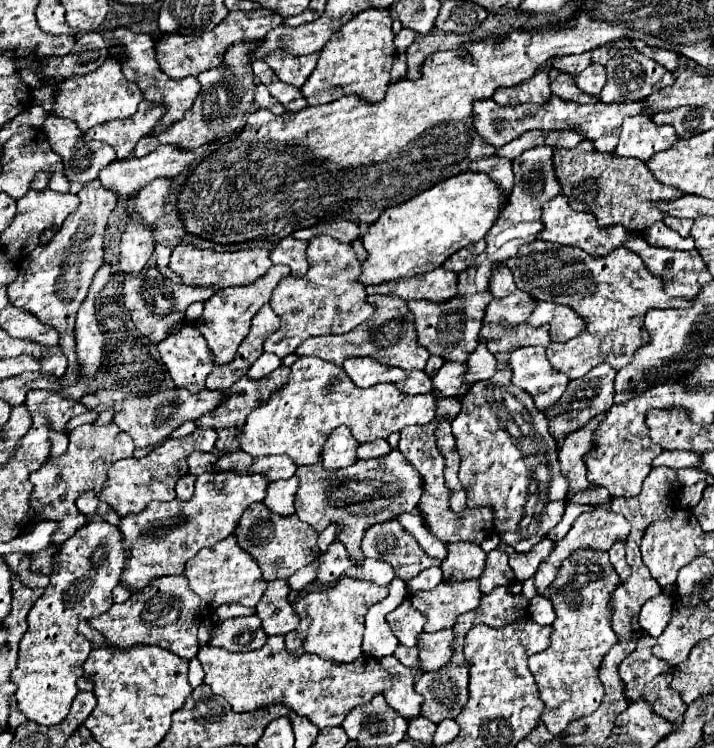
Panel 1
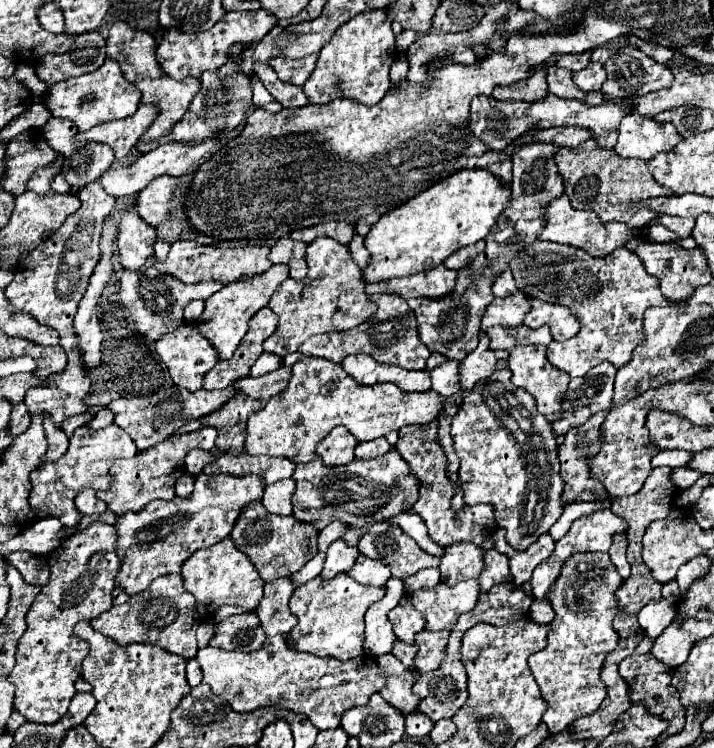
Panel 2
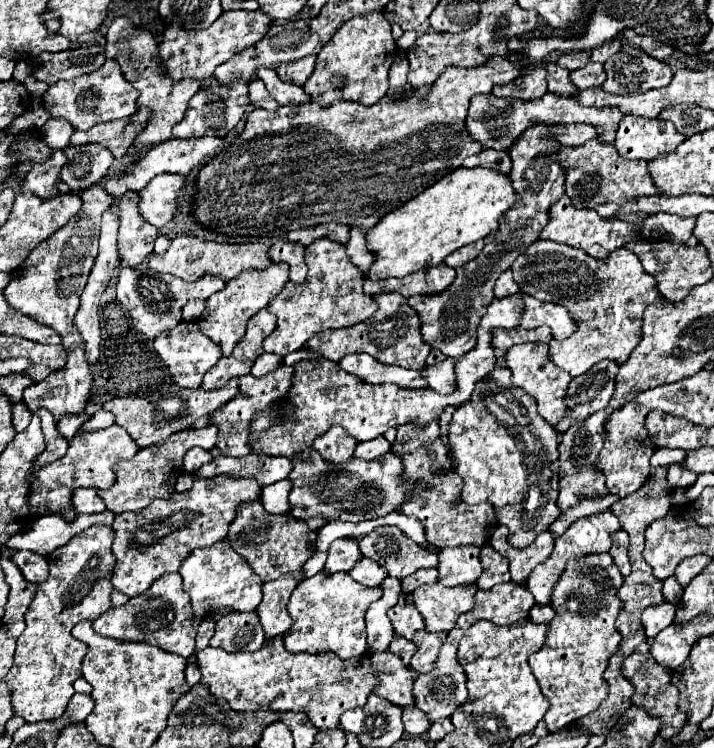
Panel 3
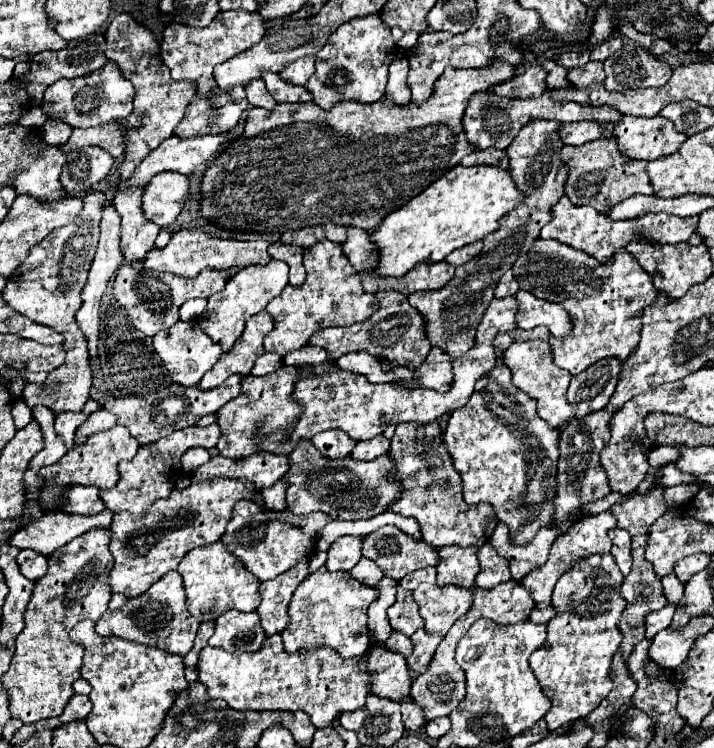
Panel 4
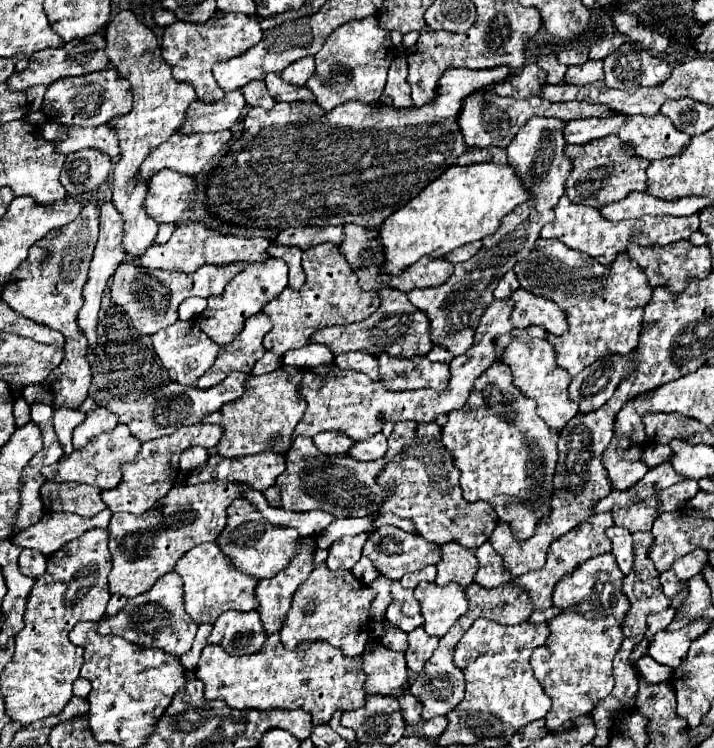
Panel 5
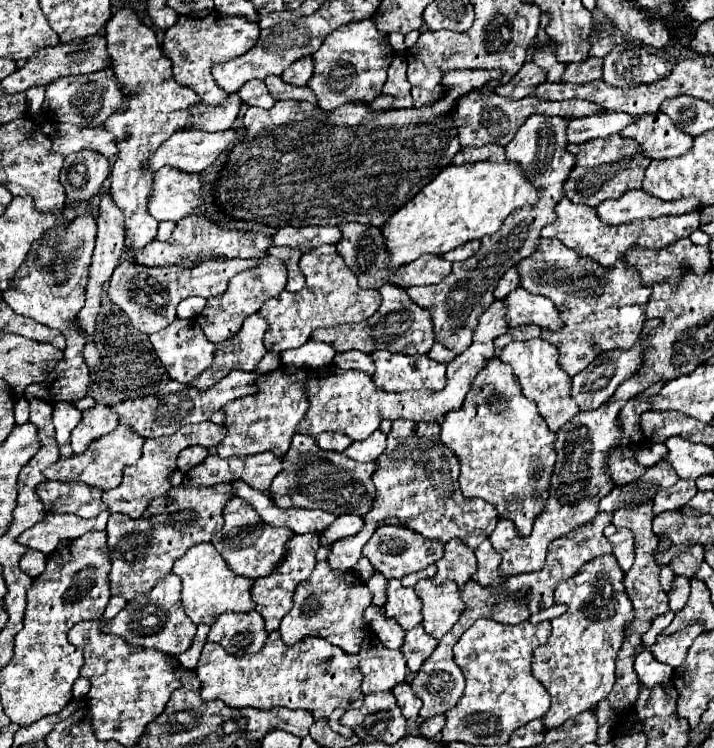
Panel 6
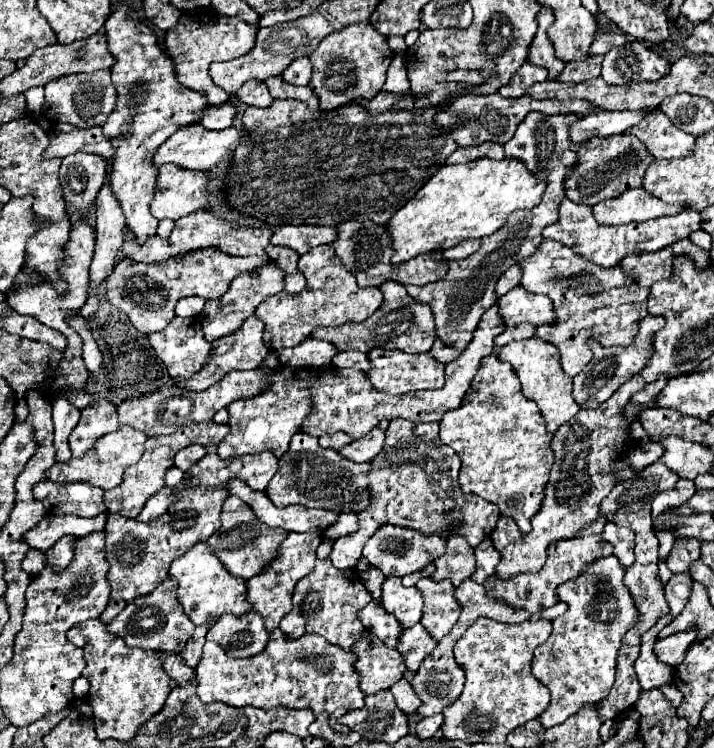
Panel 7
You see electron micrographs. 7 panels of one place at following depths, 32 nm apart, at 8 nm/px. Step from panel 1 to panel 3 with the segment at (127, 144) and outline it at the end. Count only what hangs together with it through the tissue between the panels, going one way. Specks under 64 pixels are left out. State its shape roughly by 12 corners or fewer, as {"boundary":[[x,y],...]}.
{"boundary":[[140,108],[134,118],[112,120],[72,134],[74,146],[92,143],[126,156],[152,112]]}

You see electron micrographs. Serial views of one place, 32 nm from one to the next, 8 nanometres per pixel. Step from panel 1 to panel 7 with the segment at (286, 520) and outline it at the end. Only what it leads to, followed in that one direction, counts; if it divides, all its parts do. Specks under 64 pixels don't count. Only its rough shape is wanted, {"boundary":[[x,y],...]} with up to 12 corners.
{"boundary":[[230,496],[208,546],[234,576],[268,568],[290,532]]}

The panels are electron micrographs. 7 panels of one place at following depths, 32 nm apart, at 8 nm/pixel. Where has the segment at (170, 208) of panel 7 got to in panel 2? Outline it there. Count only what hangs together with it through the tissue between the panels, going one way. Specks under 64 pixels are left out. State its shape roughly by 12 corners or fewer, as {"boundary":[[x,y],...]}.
{"boundary":[[158,176],[136,196],[144,222],[168,220],[174,176]]}

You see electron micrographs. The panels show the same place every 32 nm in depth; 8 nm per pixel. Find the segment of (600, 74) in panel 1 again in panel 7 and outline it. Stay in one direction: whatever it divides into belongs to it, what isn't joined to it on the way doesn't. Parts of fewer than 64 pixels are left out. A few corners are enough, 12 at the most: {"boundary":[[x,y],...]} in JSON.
{"boundary":[[602,56],[568,62],[560,82],[586,82],[600,76]]}

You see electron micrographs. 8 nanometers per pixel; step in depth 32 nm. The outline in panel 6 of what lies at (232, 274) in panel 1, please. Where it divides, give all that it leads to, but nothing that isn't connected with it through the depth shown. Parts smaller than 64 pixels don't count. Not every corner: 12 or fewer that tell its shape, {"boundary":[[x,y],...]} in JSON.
{"boundary":[[186,216],[166,242],[128,252],[142,266],[194,268],[200,258],[262,258],[266,234]]}

